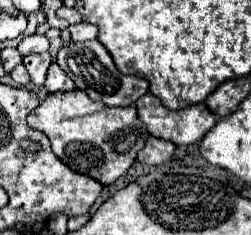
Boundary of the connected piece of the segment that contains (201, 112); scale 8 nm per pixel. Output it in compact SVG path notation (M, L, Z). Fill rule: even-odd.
M150 92L136 100L136 110L140 122L152 136L168 140L176 146L200 142L216 124L216 116L204 104L172 112Z

